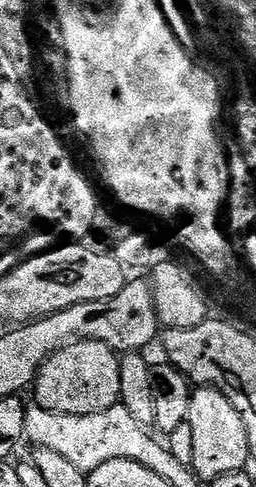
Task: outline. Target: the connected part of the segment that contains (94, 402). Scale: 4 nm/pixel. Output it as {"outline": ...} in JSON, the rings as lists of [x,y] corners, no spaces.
{"outline":[[[94,340],[76,341],[70,344],[68,348],[60,348],[41,367],[41,373],[37,375],[35,381],[35,389],[37,388],[35,402],[40,408],[46,408],[59,414],[79,414],[80,416],[83,414],[99,414],[120,401],[120,369],[121,362],[118,353],[107,347],[103,342],[95,342]]]}

